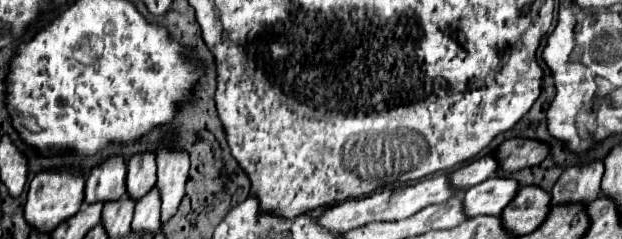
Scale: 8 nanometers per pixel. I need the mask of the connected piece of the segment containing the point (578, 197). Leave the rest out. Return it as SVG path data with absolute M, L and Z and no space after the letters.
M593 162L583 168L567 168L551 190L549 206L565 204L589 204L599 196L599 184L603 176L603 164Z

